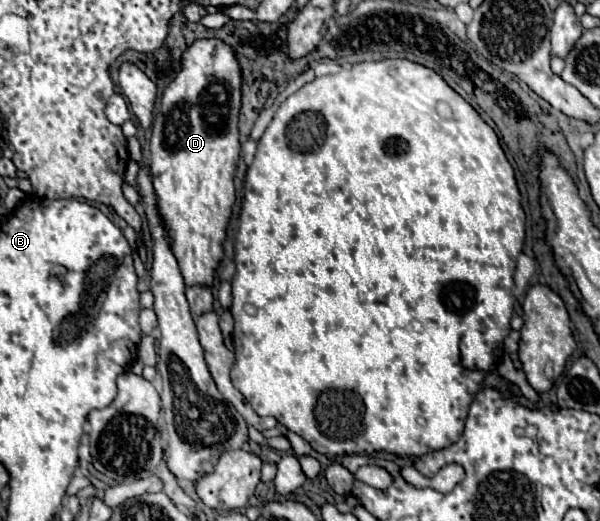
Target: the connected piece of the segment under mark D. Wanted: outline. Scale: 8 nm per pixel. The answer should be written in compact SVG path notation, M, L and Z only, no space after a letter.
M201 38L197 42L193 42L191 46L185 48L185 54L181 56L181 70L177 72L175 80L165 88L163 98L161 98L161 110L155 116L153 122L153 136L151 136L151 174L153 174L153 186L155 186L155 194L157 194L157 202L159 202L159 212L163 222L169 226L169 238L171 238L171 248L173 254L179 262L181 274L185 278L185 284L213 284L213 274L217 270L217 262L223 256L223 238L225 238L225 228L227 222L231 218L231 208L235 204L235 186L233 186L233 174L235 174L235 164L239 160L239 110L241 110L241 64L237 60L235 50L229 50L229 46L225 46L225 42L221 42L219 38Z

